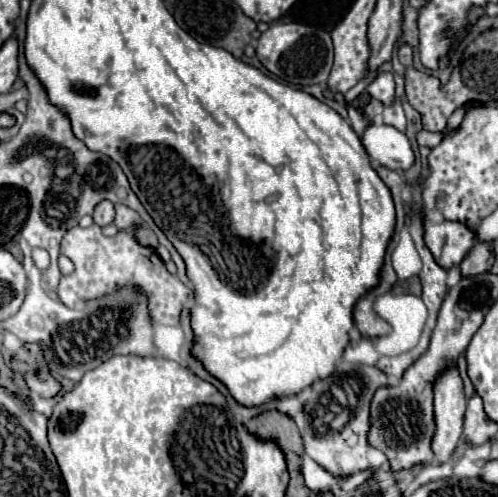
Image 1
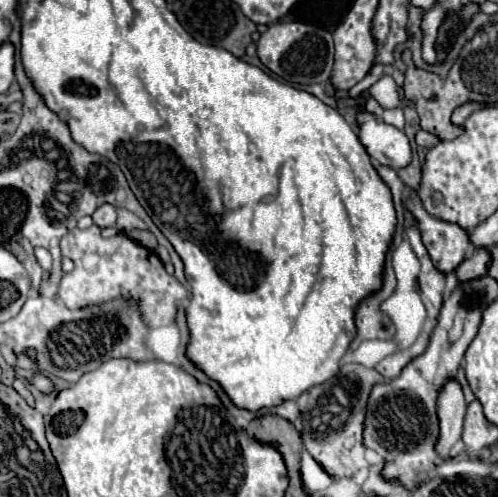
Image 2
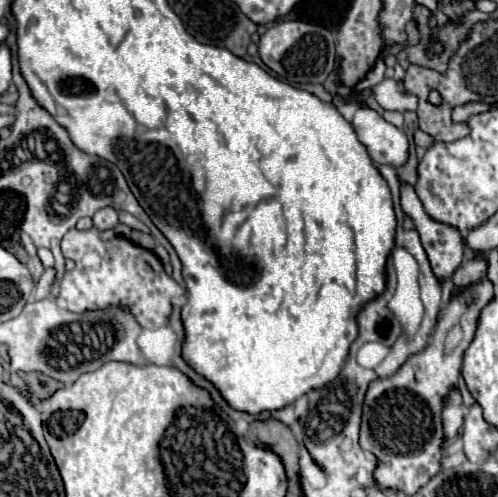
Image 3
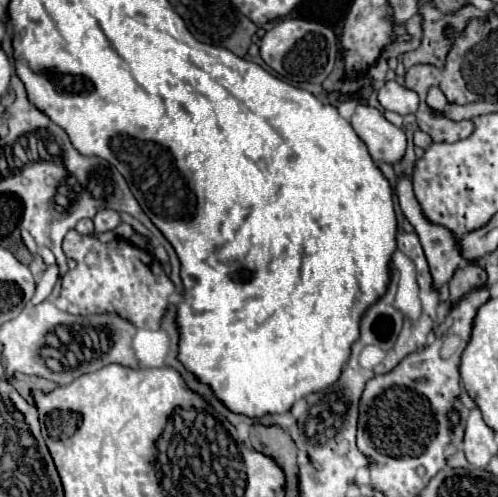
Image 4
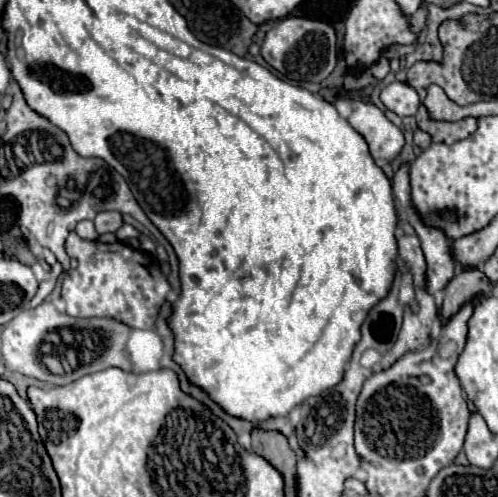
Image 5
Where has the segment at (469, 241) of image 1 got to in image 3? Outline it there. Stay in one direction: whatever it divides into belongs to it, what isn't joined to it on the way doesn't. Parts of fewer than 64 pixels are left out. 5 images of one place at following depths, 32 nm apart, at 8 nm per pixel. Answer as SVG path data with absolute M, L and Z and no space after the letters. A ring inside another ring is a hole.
M408 182L400 184L400 204L402 204L404 214L414 222L414 226L416 226L416 230L420 234L422 246L424 246L424 250L428 254L430 264L432 264L432 272L436 272L436 276L440 276L440 282L446 282L454 274L454 270L462 264L462 260L466 258L464 238L460 236L460 232L456 228L440 224L440 222L434 222L432 218L428 218L428 214L424 212L420 200L416 198L416 192L414 192L412 184L408 184Z

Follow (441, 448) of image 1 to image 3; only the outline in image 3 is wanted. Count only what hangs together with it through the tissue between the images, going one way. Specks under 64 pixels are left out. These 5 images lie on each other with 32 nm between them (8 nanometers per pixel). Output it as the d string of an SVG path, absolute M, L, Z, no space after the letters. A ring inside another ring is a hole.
M458 390L450 392L446 406L444 406L444 412L442 412L442 418L444 418L444 432L448 438L446 446L448 446L458 438L458 432L460 432L462 420L464 420L464 406L462 406L462 396Z

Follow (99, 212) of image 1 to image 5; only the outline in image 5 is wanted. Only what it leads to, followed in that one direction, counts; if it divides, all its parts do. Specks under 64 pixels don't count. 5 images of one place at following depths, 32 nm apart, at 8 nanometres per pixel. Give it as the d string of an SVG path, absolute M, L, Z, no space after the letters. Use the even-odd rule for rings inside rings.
M100 212L94 224L96 224L98 234L106 234L106 232L116 232L124 224L124 220L120 212Z

